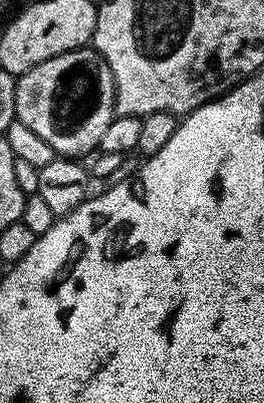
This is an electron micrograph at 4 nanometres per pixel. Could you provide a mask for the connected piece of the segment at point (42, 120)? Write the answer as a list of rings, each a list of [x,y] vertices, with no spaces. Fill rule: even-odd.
[[[82,48],[51,56],[26,74],[16,75],[16,80],[16,121],[43,136],[54,155],[76,159],[81,156],[77,154],[92,155],[100,147],[103,132],[115,116],[115,99],[111,68],[99,51]]]

